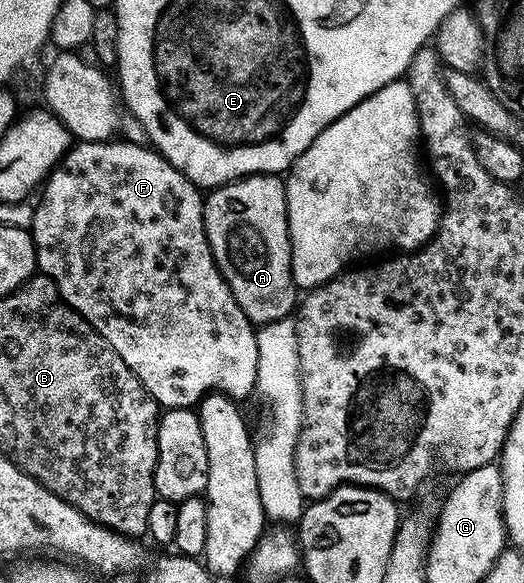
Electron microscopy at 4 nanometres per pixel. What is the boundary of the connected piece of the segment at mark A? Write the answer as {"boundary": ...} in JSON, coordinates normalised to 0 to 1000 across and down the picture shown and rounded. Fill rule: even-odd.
{"boundary":[[[489,297],[477,304],[460,304],[454,310],[445,310],[437,317],[422,317],[416,324],[397,326],[389,333],[387,343],[391,348],[387,355],[391,401],[399,412],[406,443],[414,448],[414,463],[422,467],[422,477],[437,489],[437,496],[448,506],[448,513],[456,520],[460,532],[475,542],[475,549],[490,561],[504,561],[546,549],[561,535],[563,525],[569,521],[571,497],[565,484],[559,482],[559,467],[555,465],[555,410],[552,408],[552,370],[548,369],[542,309],[519,297]]]}

